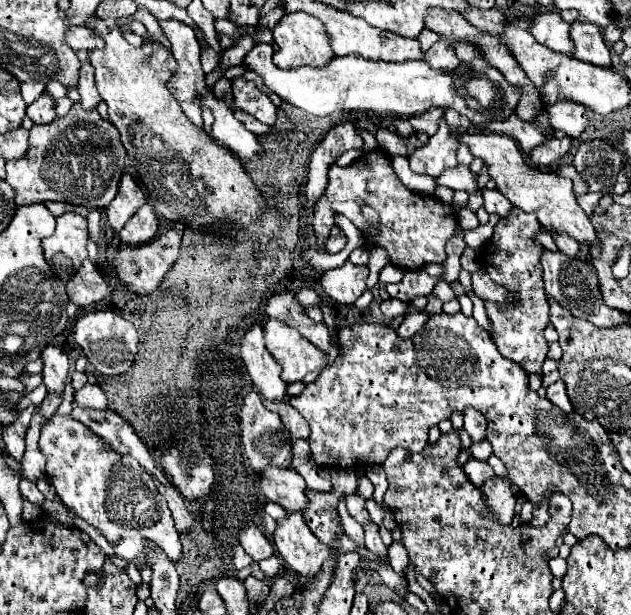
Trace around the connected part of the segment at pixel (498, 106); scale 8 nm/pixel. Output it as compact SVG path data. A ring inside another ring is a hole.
M259 43L256 47L246 55L244 65L248 65L252 71L256 71L266 87L276 93L280 99L304 109L306 113L312 113L316 117L324 117L324 115L332 115L334 111L374 111L376 115L398 115L398 117L410 117L416 113L424 113L428 109L434 107L450 107L454 111L458 111L462 117L470 119L472 123L490 123L490 119L504 119L506 115L516 111L518 99L520 99L520 91L516 87L512 87L498 71L494 71L492 67L484 67L482 59L478 59L478 63L474 63L474 67L458 67L454 71L442 71L442 69L432 69L426 61L404 61L404 63L376 63L376 61L366 61L360 55L348 55L348 57L334 57L326 67L296 67L296 69L280 69L278 65L274 65L272 44ZM478 73L482 75L482 79L488 79L492 83L492 89L502 91L502 101L492 101L492 107L486 109L478 103L478 99L474 99L468 93L468 81L470 79L478 79Z

